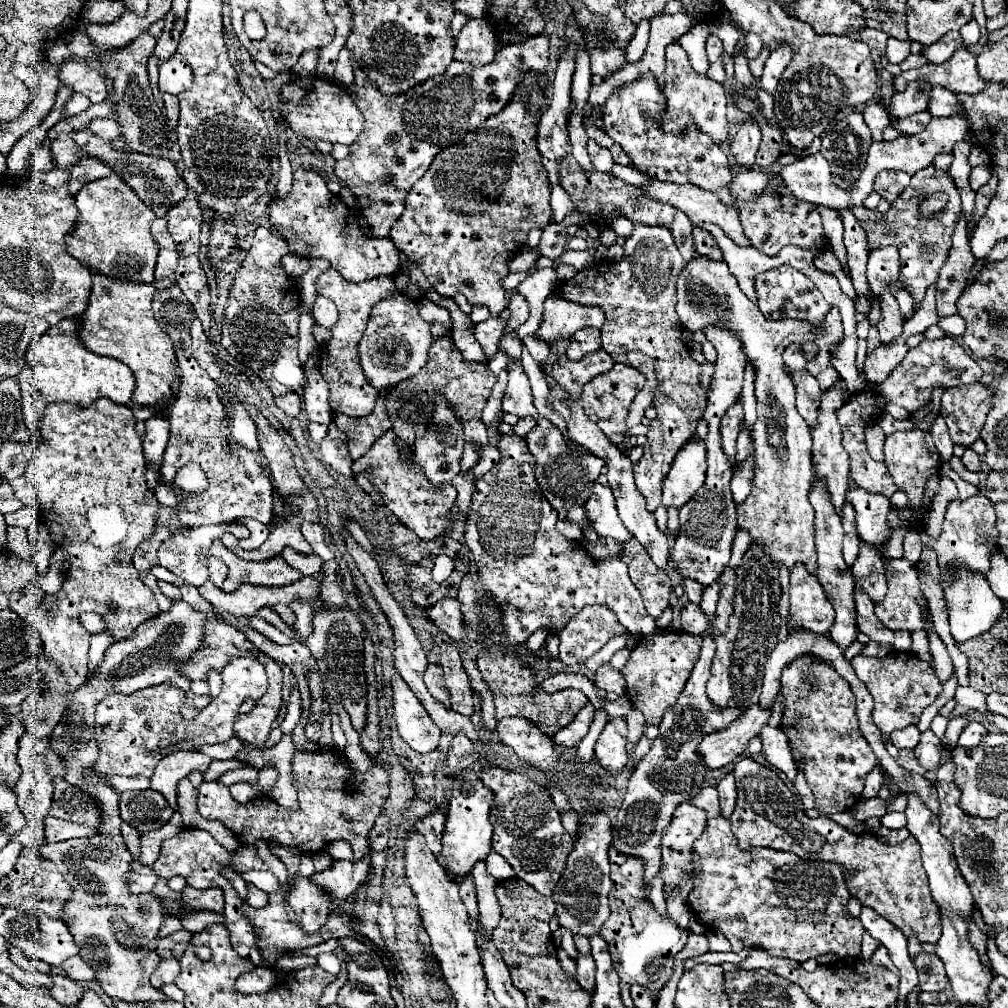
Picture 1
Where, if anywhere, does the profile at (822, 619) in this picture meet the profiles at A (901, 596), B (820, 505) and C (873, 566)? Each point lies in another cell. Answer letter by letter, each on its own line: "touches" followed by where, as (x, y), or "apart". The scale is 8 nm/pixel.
A: apart
B: touches (827, 599)
C: apart

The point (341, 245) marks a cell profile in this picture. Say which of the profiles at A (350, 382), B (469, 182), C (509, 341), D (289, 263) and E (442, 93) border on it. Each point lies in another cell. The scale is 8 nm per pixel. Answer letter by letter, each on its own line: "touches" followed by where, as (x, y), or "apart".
A: touches (358, 281)
B: touches (395, 245)
C: apart
D: touches (298, 255)
E: touches (379, 237)

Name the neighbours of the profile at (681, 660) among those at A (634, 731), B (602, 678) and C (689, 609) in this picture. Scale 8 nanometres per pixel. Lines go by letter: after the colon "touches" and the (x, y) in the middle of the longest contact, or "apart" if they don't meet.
A: touches (641, 713)
B: touches (624, 681)
C: touches (691, 633)

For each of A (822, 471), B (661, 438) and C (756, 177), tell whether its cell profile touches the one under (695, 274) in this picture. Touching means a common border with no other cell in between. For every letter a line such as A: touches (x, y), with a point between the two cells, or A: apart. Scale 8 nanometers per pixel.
A: touches (811, 454)
B: touches (676, 297)
C: apart

